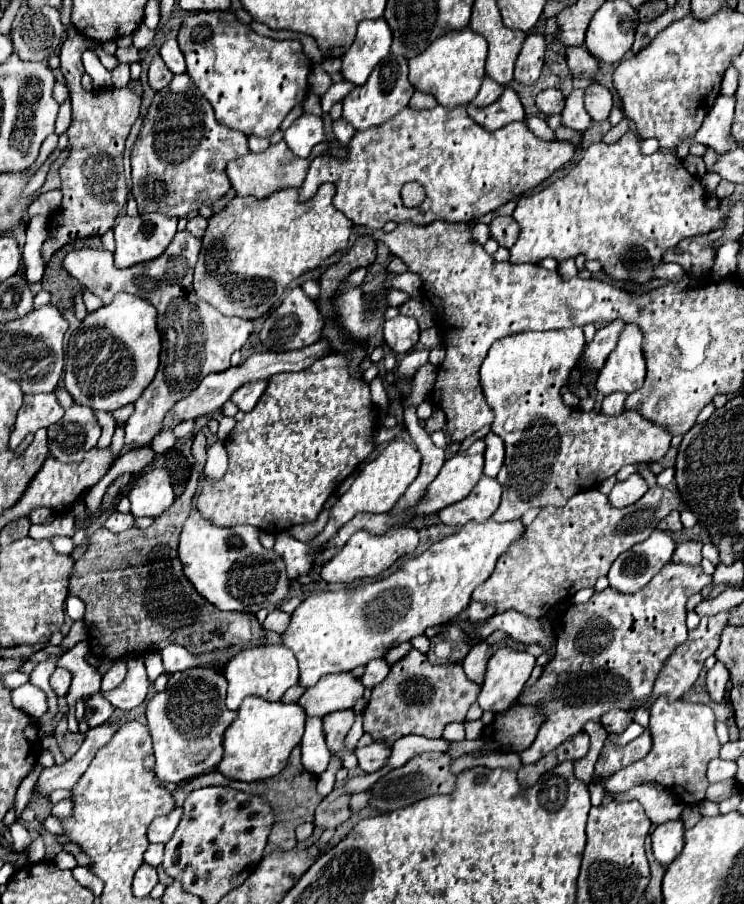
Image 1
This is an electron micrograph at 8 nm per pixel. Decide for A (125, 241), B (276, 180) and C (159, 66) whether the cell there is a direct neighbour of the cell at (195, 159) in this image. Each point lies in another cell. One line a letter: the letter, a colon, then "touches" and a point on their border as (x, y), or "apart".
A: touches (160, 213)
B: touches (226, 167)
C: touches (166, 85)

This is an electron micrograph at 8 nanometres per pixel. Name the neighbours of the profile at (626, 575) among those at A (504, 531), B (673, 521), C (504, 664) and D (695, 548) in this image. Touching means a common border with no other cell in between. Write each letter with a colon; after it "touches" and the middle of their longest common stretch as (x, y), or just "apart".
A: apart
B: touches (663, 529)
C: apart
D: touches (672, 553)

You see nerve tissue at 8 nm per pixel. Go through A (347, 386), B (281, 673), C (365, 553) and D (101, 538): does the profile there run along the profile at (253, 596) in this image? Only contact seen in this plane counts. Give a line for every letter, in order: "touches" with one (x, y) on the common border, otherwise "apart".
A: touches (227, 526)
B: apart
C: apart
D: touches (194, 586)

